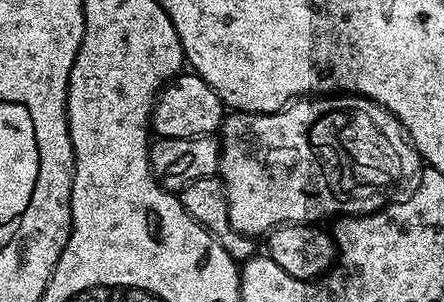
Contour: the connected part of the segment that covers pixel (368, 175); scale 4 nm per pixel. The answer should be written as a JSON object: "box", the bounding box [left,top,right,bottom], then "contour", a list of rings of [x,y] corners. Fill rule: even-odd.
{"box":[217,95,421,238],"contour":[[[315,95],[315,96],[312,96],[310,99],[292,100],[290,102],[290,104],[288,104],[286,106],[286,108],[284,108],[282,111],[277,112],[277,113],[240,113],[238,111],[231,111],[231,112],[228,112],[226,114],[226,116],[224,116],[224,118],[223,118],[223,127],[221,130],[221,140],[219,141],[219,171],[218,171],[217,175],[218,175],[218,177],[220,177],[223,180],[223,186],[225,187],[225,191],[227,192],[227,214],[229,215],[229,223],[237,231],[241,231],[244,235],[246,235],[246,237],[258,238],[260,235],[266,235],[266,234],[270,233],[271,230],[274,229],[276,225],[297,225],[300,223],[319,223],[319,222],[322,222],[322,220],[321,220],[322,217],[331,217],[330,219],[335,219],[335,218],[338,218],[341,214],[364,215],[364,214],[375,213],[378,211],[379,208],[382,208],[383,206],[387,205],[388,202],[390,202],[392,200],[393,194],[391,194],[391,188],[395,188],[396,191],[399,192],[396,194],[399,194],[399,195],[406,194],[408,192],[408,190],[410,190],[412,188],[413,182],[416,180],[416,177],[420,174],[420,171],[421,171],[421,158],[420,158],[419,152],[416,151],[415,146],[412,145],[412,143],[411,143],[411,140],[409,138],[407,138],[407,132],[405,130],[403,130],[403,124],[401,122],[399,122],[399,120],[397,118],[395,118],[395,116],[393,114],[391,114],[391,112],[388,111],[385,107],[381,107],[380,105],[378,105],[378,103],[376,101],[370,101],[370,99],[368,99],[368,97],[361,97],[358,95]],[[355,105],[359,105],[359,107],[357,107],[357,111],[359,111],[359,109],[363,109],[363,113],[357,113],[357,115],[355,115],[355,121],[353,121],[353,123],[359,123],[359,125],[367,125],[367,123],[369,123],[369,125],[371,125],[371,123],[379,123],[379,127],[349,127],[349,129],[351,129],[351,133],[353,133],[353,139],[347,139],[347,141],[345,141],[345,143],[347,143],[347,149],[349,149],[349,151],[351,151],[351,153],[357,153],[357,159],[359,159],[359,161],[363,161],[363,163],[367,163],[367,165],[375,165],[375,167],[381,167],[381,169],[369,169],[369,167],[363,167],[363,179],[361,179],[361,181],[363,181],[363,183],[349,183],[349,165],[343,165],[343,167],[341,167],[341,165],[335,165],[335,163],[337,163],[337,161],[335,161],[335,155],[337,155],[337,153],[335,153],[335,151],[331,151],[331,147],[327,147],[327,151],[323,151],[323,149],[325,149],[325,147],[323,147],[323,143],[321,143],[321,141],[323,141],[323,139],[333,139],[333,137],[337,137],[337,135],[331,135],[331,133],[337,133],[337,131],[339,131],[339,129],[341,129],[341,127],[343,127],[343,125],[345,125],[345,123],[349,123],[349,117],[345,117],[345,115],[333,115],[333,113],[349,113],[349,111],[351,111],[351,109],[353,109],[353,107],[355,107]],[[313,119],[315,119],[315,121],[317,121],[317,123],[319,123],[319,121],[321,121],[321,119],[323,119],[323,121],[321,121],[321,123],[319,123],[319,125],[317,125],[317,127],[319,127],[319,129],[317,129],[317,139],[319,139],[319,141],[317,141],[317,143],[315,143],[315,145],[319,145],[319,151],[323,151],[323,155],[327,155],[327,157],[325,157],[325,161],[327,161],[327,163],[329,163],[329,165],[323,165],[323,163],[321,163],[321,161],[323,161],[323,157],[321,157],[321,155],[319,155],[319,163],[317,163],[317,157],[313,157],[313,153],[311,153],[311,135],[313,135],[313,133],[315,133],[315,123],[311,123],[311,121],[313,121]]]}

